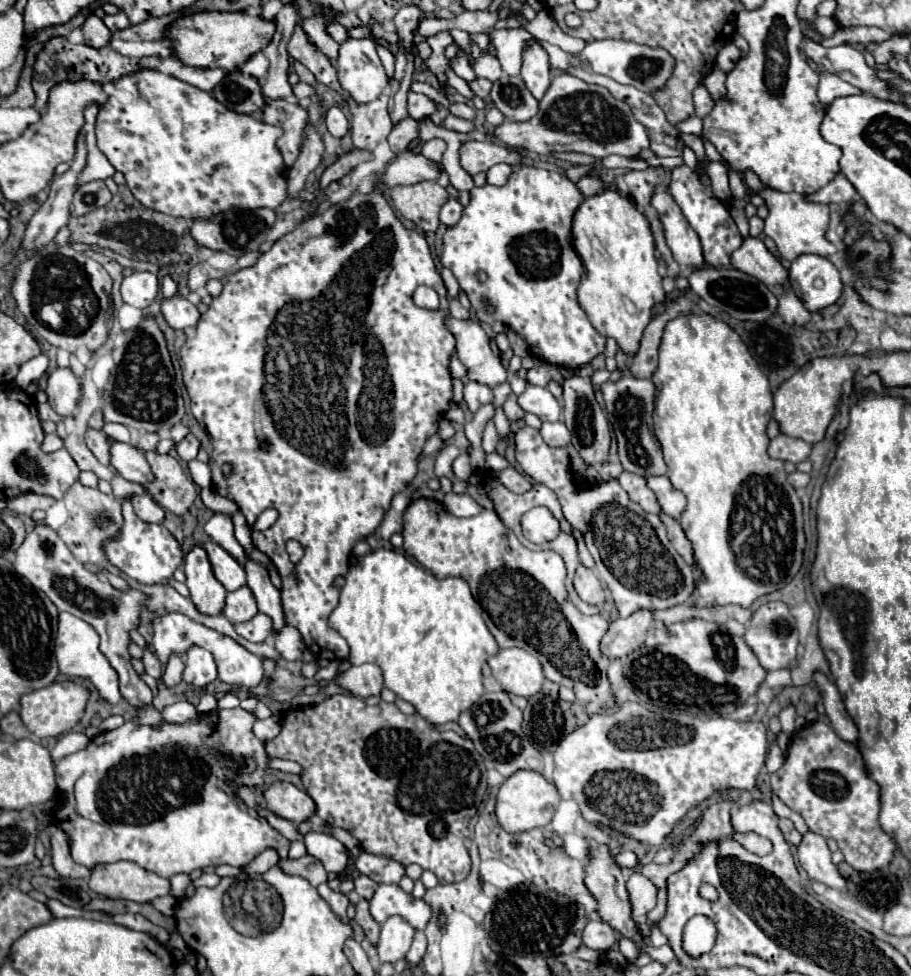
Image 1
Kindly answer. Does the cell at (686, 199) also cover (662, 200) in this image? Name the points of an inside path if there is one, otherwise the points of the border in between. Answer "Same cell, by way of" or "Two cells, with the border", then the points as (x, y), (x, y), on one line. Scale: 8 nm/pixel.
Two cells, with the border (667, 184), (670, 194), (672, 194), (676, 204), (680, 207), (685, 219), (688, 220), (688, 224), (699, 236), (705, 265)

